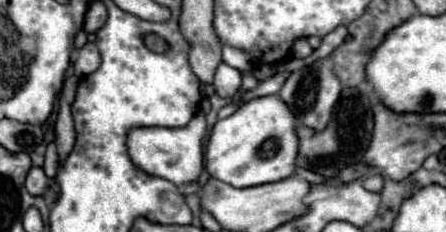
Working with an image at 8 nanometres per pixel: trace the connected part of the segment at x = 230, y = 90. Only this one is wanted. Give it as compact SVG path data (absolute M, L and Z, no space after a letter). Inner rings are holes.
M220 63L214 75L214 89L220 97L232 97L242 85L242 73L226 63Z

